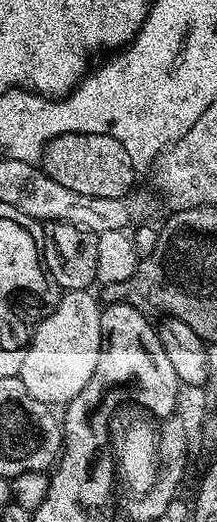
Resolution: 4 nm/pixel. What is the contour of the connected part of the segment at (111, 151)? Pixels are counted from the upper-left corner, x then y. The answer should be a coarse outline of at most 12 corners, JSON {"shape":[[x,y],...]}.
{"shape":[[64,134],[42,171],[92,198],[131,195],[136,169],[108,134]]}

